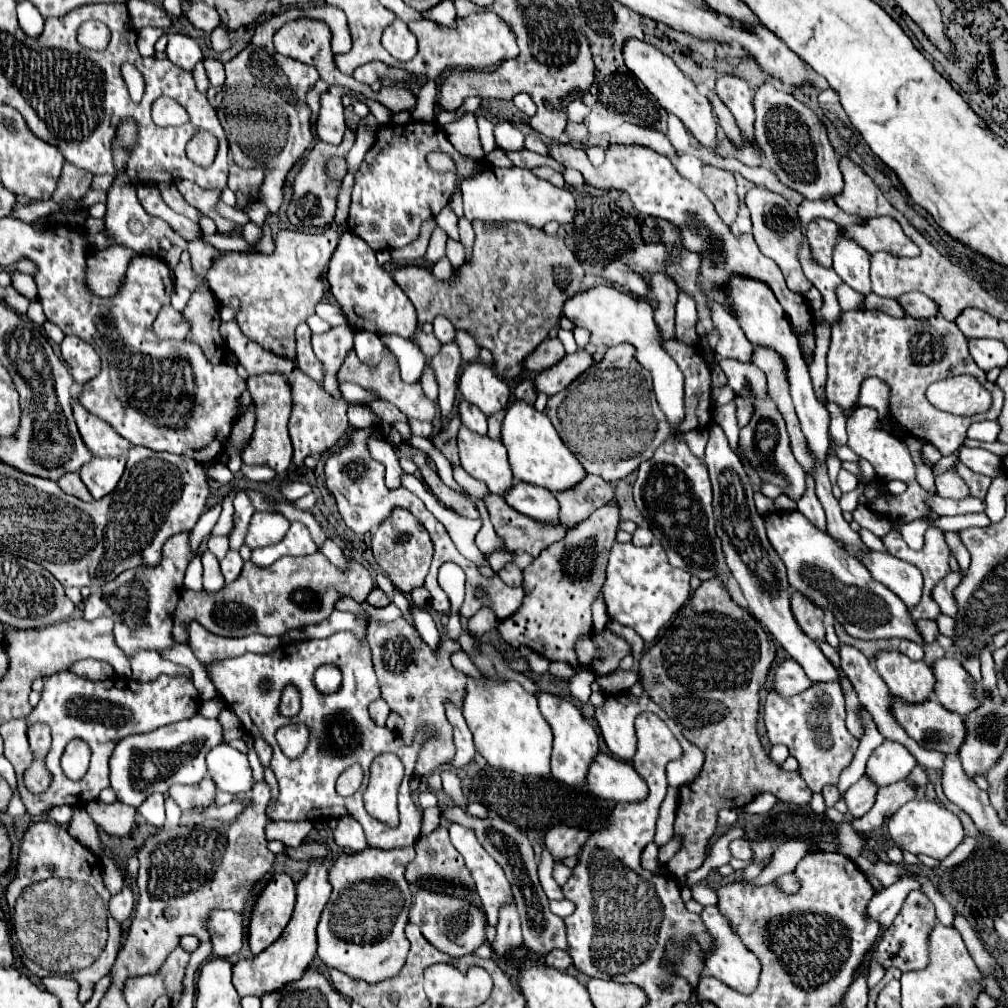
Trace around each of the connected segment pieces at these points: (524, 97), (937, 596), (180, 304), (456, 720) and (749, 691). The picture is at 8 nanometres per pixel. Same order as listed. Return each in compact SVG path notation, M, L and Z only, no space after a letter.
M527 93L515 95L515 97L511 99L511 103L513 103L517 109L521 109L525 115L529 115L529 117L533 117L533 115L535 115L535 111L537 111L535 103L529 99L529 95L527 95Z
M949 571L949 575L939 581L939 585L935 585L935 591L931 591L933 601L939 605L941 613L955 617L957 615L957 603L953 599L953 587L957 587L961 581L961 573L957 571Z
M177 287L177 289L175 289L175 293L171 295L171 305L173 305L175 309L183 309L183 307L187 305L189 297L191 297L191 291L189 291L189 289Z
M449 703L447 705L447 719L453 725L453 740L455 744L455 757L447 765L459 769L459 767L465 767L467 763L473 761L477 749L473 745L473 737L471 737L471 731L469 731L463 715L461 715L461 709L457 709L455 705Z
M719 579L701 581L701 585L693 591L687 605L683 605L683 609L675 613L675 619L669 621L657 643L649 647L639 659L639 683L645 695L649 695L673 721L687 729L683 731L683 735L693 745L697 745L705 755L701 773L691 783L679 787L675 835L679 835L683 841L679 851L667 863L667 869L681 887L687 881L687 873L703 865L705 847L717 827L717 811L721 807L741 809L747 803L751 803L755 795L765 791L773 793L779 801L785 803L807 805L811 801L811 789L805 785L799 773L781 771L779 765L769 759L757 737L759 687L765 683L773 659L775 643L771 635L731 599L729 591L721 587Z

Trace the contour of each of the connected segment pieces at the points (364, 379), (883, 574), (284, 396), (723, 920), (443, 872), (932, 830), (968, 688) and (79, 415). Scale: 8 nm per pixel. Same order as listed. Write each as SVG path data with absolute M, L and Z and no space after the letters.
M385 349L385 353L383 353L381 365L375 367L375 369L365 367L365 365L357 359L355 351L351 351L349 357L345 359L345 363L341 365L341 369L337 371L337 381L339 381L339 383L351 381L351 383L357 383L357 385L361 385L361 387L371 389L379 399L387 399L387 401L391 401L393 405L397 405L409 419L419 419L419 421L429 421L429 423L435 419L437 403L425 397L425 393L423 393L423 389L421 389L421 383L417 383L417 385L405 385L405 383L401 381L401 377L399 377L399 365L395 365L395 361L393 361L393 357L391 357L391 353L389 353L387 349Z
M861 551L855 557L863 565L867 565L875 581L891 589L907 607L913 607L919 603L923 577L915 565L881 551Z
M265 373L259 377L249 377L247 389L249 389L253 401L257 403L257 423L255 423L253 437L249 439L249 443L245 445L245 449L241 453L241 459L245 465L267 465L275 473L283 473L293 459L293 447L291 447L289 431L287 431L287 423L289 423L289 415L291 415L289 385L283 375Z
M717 905L704 908L703 913L701 913L701 919L703 919L707 931L709 931L719 943L717 943L715 953L707 959L705 969L703 969L703 975L701 975L699 979L703 979L703 977L715 977L715 979L723 981L725 985L729 985L731 989L735 989L735 991L739 991L739 993L745 993L745 995L753 993L753 991L755 991L755 985L759 983L759 973L761 973L761 965L759 965L759 959L755 959L755 953L751 953L751 951L743 945L741 937L731 929L731 923L727 921L727 917L723 917L723 915L719 913Z
M439 827L433 833L419 837L419 841L415 843L415 859L407 865L405 878L409 883L417 883L425 875L461 881L469 889L475 889L463 857L451 845L445 827Z
M915 799L915 801L905 803L893 817L889 817L887 827L897 847L907 849L915 855L925 853L937 861L943 861L947 855L951 855L955 847L965 839L965 833L963 833L963 827L957 815L947 811L943 805L925 801L925 799Z
M943 657L935 661L933 673L937 677L935 699L945 709L965 717L967 713L971 713L971 709L979 707L979 699L975 697L975 689L979 687L957 659Z
M77 401L73 403L73 415L83 443L95 457L119 457L131 447L127 439L115 433L105 421L87 413Z

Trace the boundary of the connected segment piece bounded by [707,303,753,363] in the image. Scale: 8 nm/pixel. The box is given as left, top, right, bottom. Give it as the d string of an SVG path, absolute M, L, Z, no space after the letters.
M709 303L707 305L711 311L711 319L713 319L713 327L719 333L719 343L715 347L715 353L719 357L731 357L743 363L751 361L753 355L753 345L751 341L745 337L743 329L739 327L739 323L735 321L733 315L729 315L721 305L717 303Z

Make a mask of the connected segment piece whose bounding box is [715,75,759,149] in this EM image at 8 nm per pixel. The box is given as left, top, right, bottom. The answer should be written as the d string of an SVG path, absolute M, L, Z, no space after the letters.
M727 75L727 77L719 77L717 79L717 87L715 93L719 95L719 99L729 107L729 111L735 117L737 127L741 129L741 135L745 137L747 143L751 143L755 149L759 149L755 135L753 135L753 121L755 121L755 113L753 113L753 89L747 85L747 81Z

